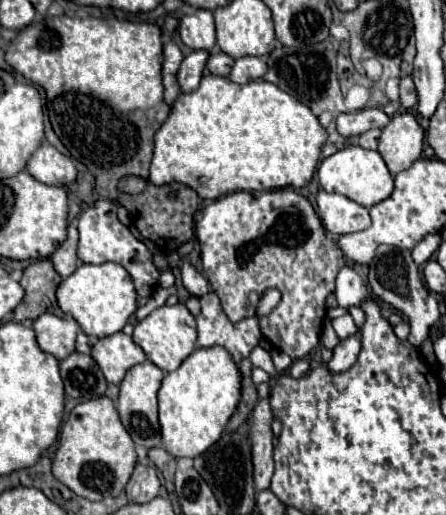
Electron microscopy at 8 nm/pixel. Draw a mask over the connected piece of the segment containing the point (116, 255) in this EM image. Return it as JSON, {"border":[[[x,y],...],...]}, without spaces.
{"border":[[[99,199],[89,209],[85,209],[83,215],[79,217],[79,259],[83,263],[95,263],[95,265],[107,263],[107,261],[123,265],[133,277],[139,297],[151,297],[151,293],[157,289],[159,271],[153,265],[153,255],[149,253],[145,243],[141,243],[129,231],[129,227],[125,227],[117,219],[117,203],[113,201]]]}

